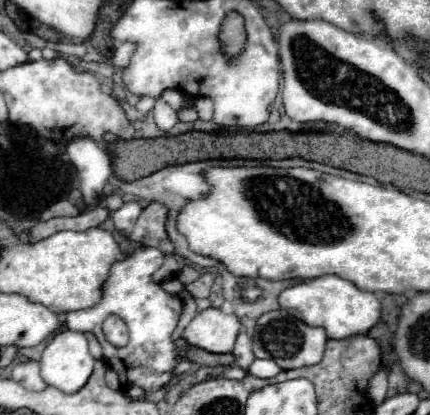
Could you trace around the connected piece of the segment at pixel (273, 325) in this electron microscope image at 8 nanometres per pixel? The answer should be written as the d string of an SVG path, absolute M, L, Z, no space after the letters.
M273 310L273 312L265 312L255 326L255 334L257 340L263 344L265 352L269 358L273 358L283 370L291 370L291 368L303 368L303 366L313 366L323 358L325 352L325 342L327 342L327 334L323 328L313 328L307 326L305 322L297 320L295 316L291 316L287 310Z

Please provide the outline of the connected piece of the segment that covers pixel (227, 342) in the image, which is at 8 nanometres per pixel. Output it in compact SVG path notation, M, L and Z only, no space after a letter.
M205 308L185 328L183 338L191 346L223 354L233 352L235 338L239 336L239 332L241 332L241 320L235 314L225 314L219 308Z

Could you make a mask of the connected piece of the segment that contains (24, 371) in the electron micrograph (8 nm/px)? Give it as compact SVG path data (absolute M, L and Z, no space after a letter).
M29 360L25 364L17 364L11 372L11 378L15 382L19 382L21 386L25 386L27 390L45 390L47 384L43 382L41 374L39 374L39 364L35 360Z

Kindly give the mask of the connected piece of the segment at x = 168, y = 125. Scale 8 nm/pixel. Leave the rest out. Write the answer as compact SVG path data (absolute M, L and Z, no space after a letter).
M161 96L155 98L153 118L155 118L155 124L157 124L161 130L165 130L165 132L169 132L169 130L175 126L175 122L179 120L179 118L177 118L177 112L175 112Z

